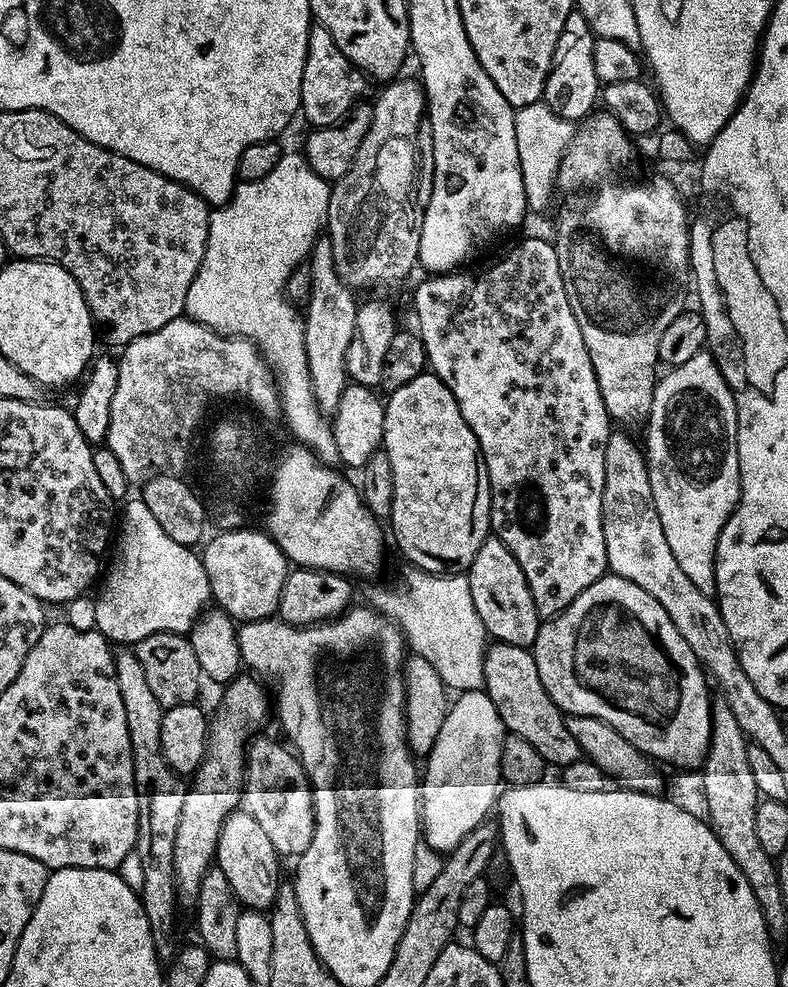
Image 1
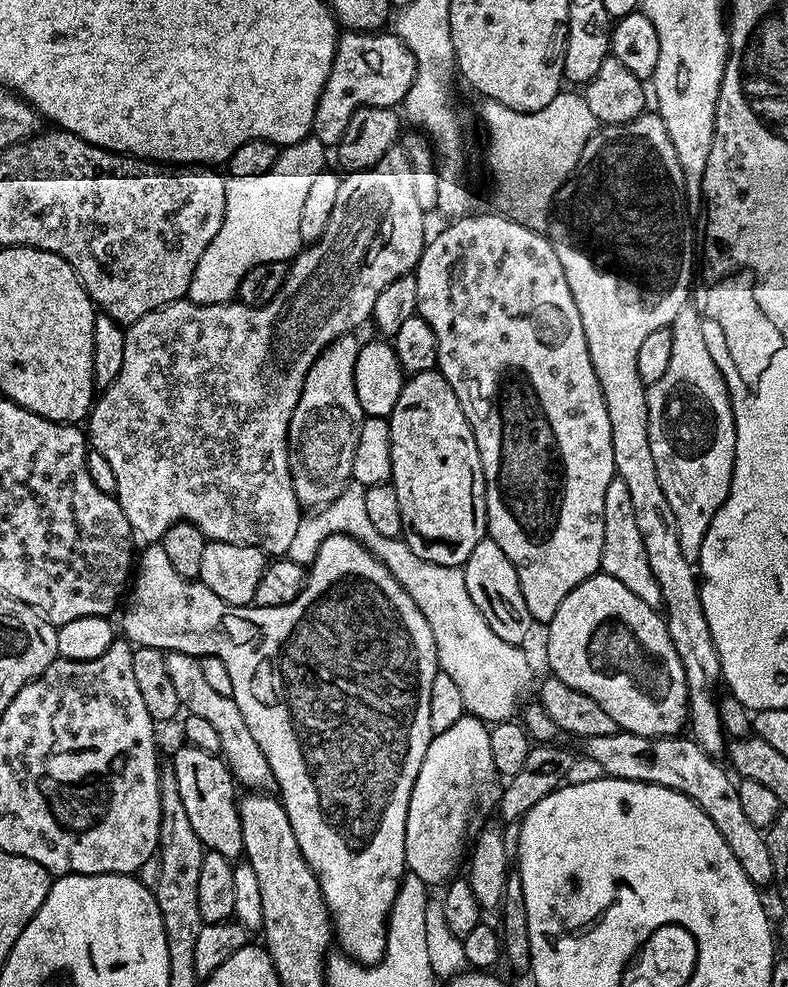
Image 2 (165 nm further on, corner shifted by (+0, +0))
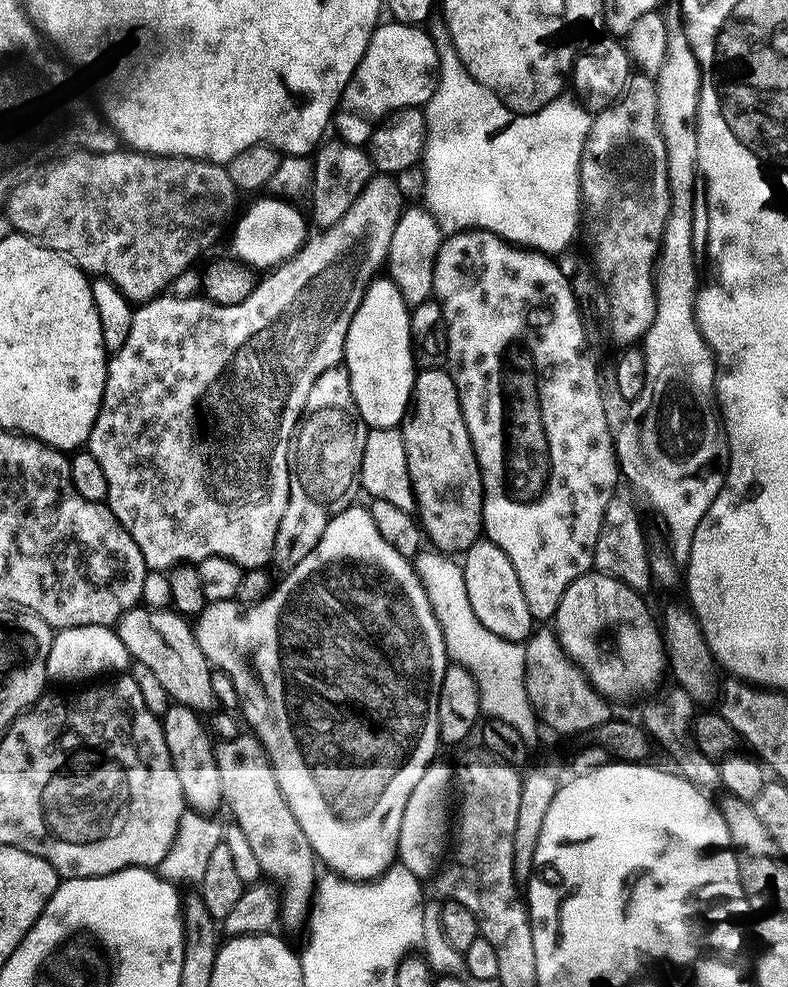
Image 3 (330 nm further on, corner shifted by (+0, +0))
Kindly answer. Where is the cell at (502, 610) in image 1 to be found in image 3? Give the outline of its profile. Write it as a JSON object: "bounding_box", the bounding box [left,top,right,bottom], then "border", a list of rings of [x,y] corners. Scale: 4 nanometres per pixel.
{"bounding_box":[462,539,534,642],"border":[[[490,539],[479,540],[462,557],[466,594],[470,594],[470,606],[478,610],[478,618],[494,630],[494,634],[502,634],[502,638],[517,642],[527,641],[528,635],[534,631],[532,615],[526,610],[526,598],[522,598],[522,590],[518,586],[518,578],[502,550]]]}

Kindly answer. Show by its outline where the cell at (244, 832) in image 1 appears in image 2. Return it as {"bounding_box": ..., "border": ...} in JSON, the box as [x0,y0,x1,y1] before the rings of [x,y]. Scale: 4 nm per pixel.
{"bounding_box":[170,746,244,861],"border":[[[193,746],[185,747],[173,754],[170,771],[176,775],[178,794],[182,798],[182,806],[186,806],[186,818],[190,818],[194,834],[198,834],[207,851],[217,852],[227,860],[235,861],[236,855],[239,857],[243,853],[244,843],[238,807],[238,785],[232,771],[219,755]]]}

